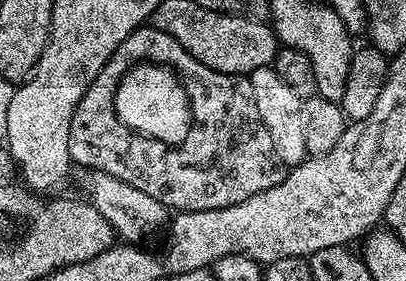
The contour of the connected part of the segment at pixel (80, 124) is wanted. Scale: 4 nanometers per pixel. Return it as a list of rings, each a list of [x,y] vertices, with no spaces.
[[[112,54],[110,60],[106,60],[102,72],[94,76],[90,88],[86,88],[86,96],[78,100],[74,108],[74,120],[70,120],[70,156],[77,167],[80,165],[84,170],[106,172],[116,178],[112,166],[122,166],[124,156],[130,152],[132,144],[148,139],[147,133],[127,130],[116,115],[116,89],[119,88],[124,75],[132,69],[132,65],[126,62],[116,62]]]

